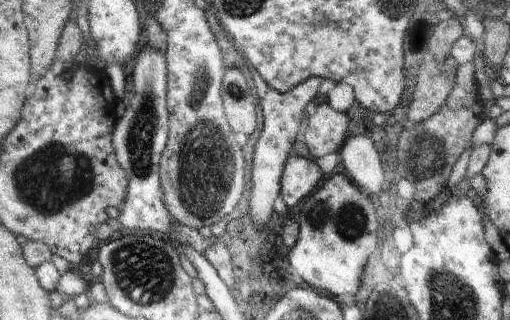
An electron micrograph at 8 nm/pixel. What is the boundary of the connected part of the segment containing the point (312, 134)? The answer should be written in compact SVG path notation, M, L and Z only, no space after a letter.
M318 102L317 110L307 120L305 144L313 159L318 159L339 148L347 138L350 118L347 113L336 112L327 102Z

